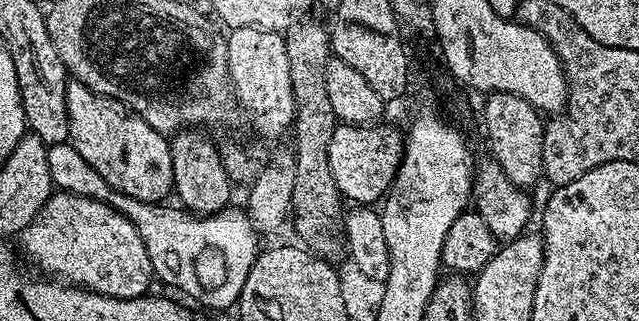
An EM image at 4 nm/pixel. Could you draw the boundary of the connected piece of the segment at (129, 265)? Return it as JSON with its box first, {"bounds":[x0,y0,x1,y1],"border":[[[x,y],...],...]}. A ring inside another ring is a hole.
{"bounds":[20,191,155,302],"border":[[[55,191],[51,193],[50,198],[48,199],[48,203],[44,203],[44,207],[40,207],[40,211],[36,215],[36,219],[32,219],[32,223],[28,223],[28,227],[22,230],[20,234],[20,240],[22,240],[23,250],[21,249],[21,252],[24,254],[24,257],[25,257],[24,252],[26,252],[27,259],[30,260],[31,263],[34,264],[36,268],[43,269],[43,271],[46,272],[43,274],[49,275],[51,278],[54,278],[54,279],[61,279],[63,282],[69,283],[71,286],[77,287],[79,290],[82,290],[82,291],[86,289],[88,291],[92,291],[95,294],[98,293],[100,295],[108,295],[109,297],[115,297],[116,299],[120,299],[121,301],[126,302],[128,299],[132,299],[133,297],[143,296],[143,294],[145,294],[147,290],[149,290],[146,288],[149,287],[150,281],[153,282],[155,280],[154,268],[152,267],[152,259],[148,259],[148,251],[144,251],[144,239],[140,239],[140,231],[136,231],[136,227],[134,226],[134,224],[132,224],[129,221],[129,219],[127,219],[126,216],[124,216],[123,213],[121,213],[120,211],[116,211],[108,203],[100,203],[96,199],[88,199],[84,195],[72,195],[71,193],[64,193],[61,191]]]}

